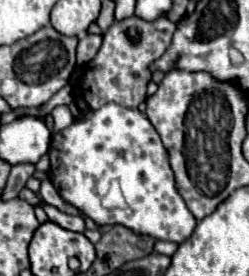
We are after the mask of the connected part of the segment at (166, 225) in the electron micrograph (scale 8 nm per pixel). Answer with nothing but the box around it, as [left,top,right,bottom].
[48,103,196,243]

